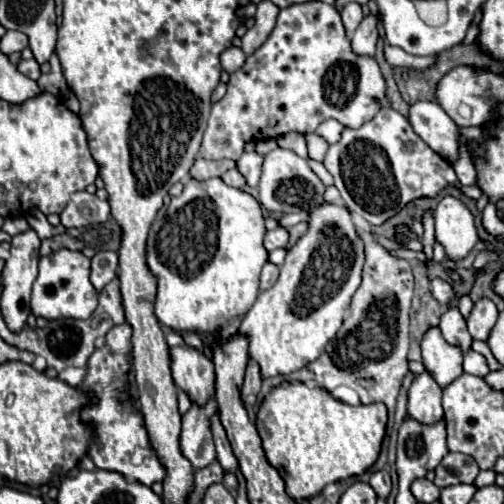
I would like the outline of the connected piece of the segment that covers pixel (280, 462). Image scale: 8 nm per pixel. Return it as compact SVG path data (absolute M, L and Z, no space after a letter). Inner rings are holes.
M304 383L278 385L262 401L258 415L256 415L256 427L262 435L262 447L264 447L266 459L272 467L280 471L286 483L286 493L292 499L310 499L318 495L328 483L336 483L336 481L342 481L354 475L362 475L378 459L380 445L386 433L386 421L388 421L388 413L386 413L384 403L352 407L352 405L346 405L334 399L326 389L306 387Z

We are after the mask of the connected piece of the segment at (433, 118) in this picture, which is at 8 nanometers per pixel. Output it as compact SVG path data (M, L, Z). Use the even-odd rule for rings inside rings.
M418 101L408 109L408 123L440 157L454 161L458 157L458 125L446 111L432 101Z

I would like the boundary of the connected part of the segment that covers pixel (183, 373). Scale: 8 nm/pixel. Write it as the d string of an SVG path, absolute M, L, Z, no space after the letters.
M182 345L170 349L172 377L176 387L188 391L190 399L204 403L208 395L214 397L214 371L212 361L196 347Z

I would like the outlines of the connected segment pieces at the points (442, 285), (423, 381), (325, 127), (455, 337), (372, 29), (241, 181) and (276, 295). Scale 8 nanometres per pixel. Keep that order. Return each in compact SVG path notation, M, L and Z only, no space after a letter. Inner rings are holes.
M438 277L432 279L432 281L430 281L430 291L432 291L434 299L438 299L438 301L444 303L444 305L452 303L452 299L454 299L454 291L452 291L450 283L446 283L444 279L438 279Z
M430 371L414 377L408 389L408 415L422 423L434 423L444 417L442 387L436 383Z
M328 119L328 121L324 121L324 123L316 129L316 133L318 133L318 135L322 135L328 143L336 143L336 141L340 139L342 129L344 129L344 125L342 125L342 123L338 123L336 119Z
M456 305L448 307L448 311L440 317L440 329L442 329L442 335L448 343L460 345L460 347L464 347L464 351L470 349L472 337L466 329L466 319L462 317L462 313Z
M366 15L352 37L352 49L358 55L374 55L376 43L378 43L378 23L382 21L382 15Z
M238 169L226 171L226 173L222 175L222 181L224 181L226 185L236 187L236 189L244 189L244 187L246 187L246 179L244 179L244 175L242 175Z
M322 203L314 209L310 209L308 215L308 231L296 241L294 247L288 249L286 261L280 267L280 277L274 283L274 287L260 291L256 303L246 313L240 333L250 339L250 359L256 359L260 365L262 377L274 377L280 373L292 373L314 359L318 359L320 351L324 351L326 343L336 335L336 331L342 327L344 315L350 307L352 295L360 287L362 279L362 267L364 267L364 241L356 233L356 227L352 223L352 215L346 207L336 203Z

